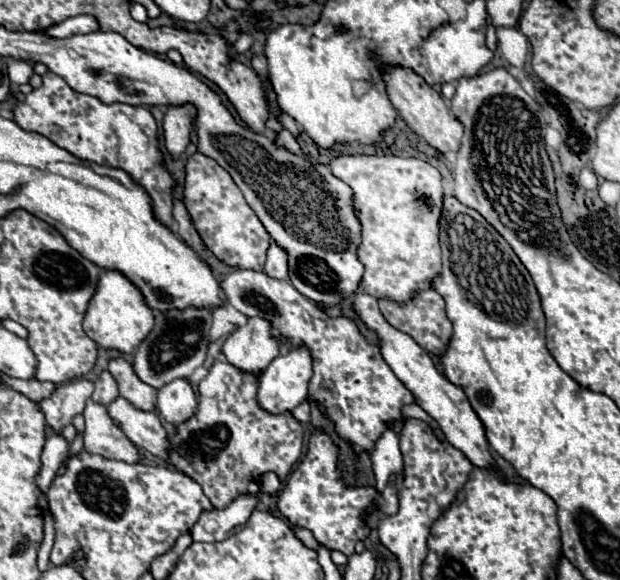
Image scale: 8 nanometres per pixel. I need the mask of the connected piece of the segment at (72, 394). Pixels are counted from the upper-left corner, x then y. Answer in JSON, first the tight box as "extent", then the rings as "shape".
{"extent":[38,380,94,434],"shape":[[[74,380],[70,384],[56,386],[52,396],[38,402],[48,428],[60,434],[62,428],[68,426],[76,414],[84,412],[86,400],[92,396],[92,390],[94,384],[88,380]]]}

